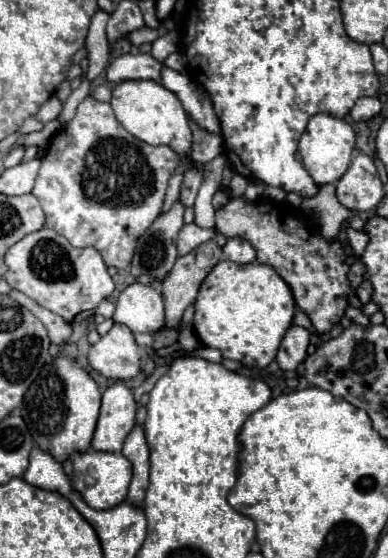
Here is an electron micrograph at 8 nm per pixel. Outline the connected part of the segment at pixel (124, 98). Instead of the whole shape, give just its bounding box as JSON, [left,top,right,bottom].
[111,80,191,212]

